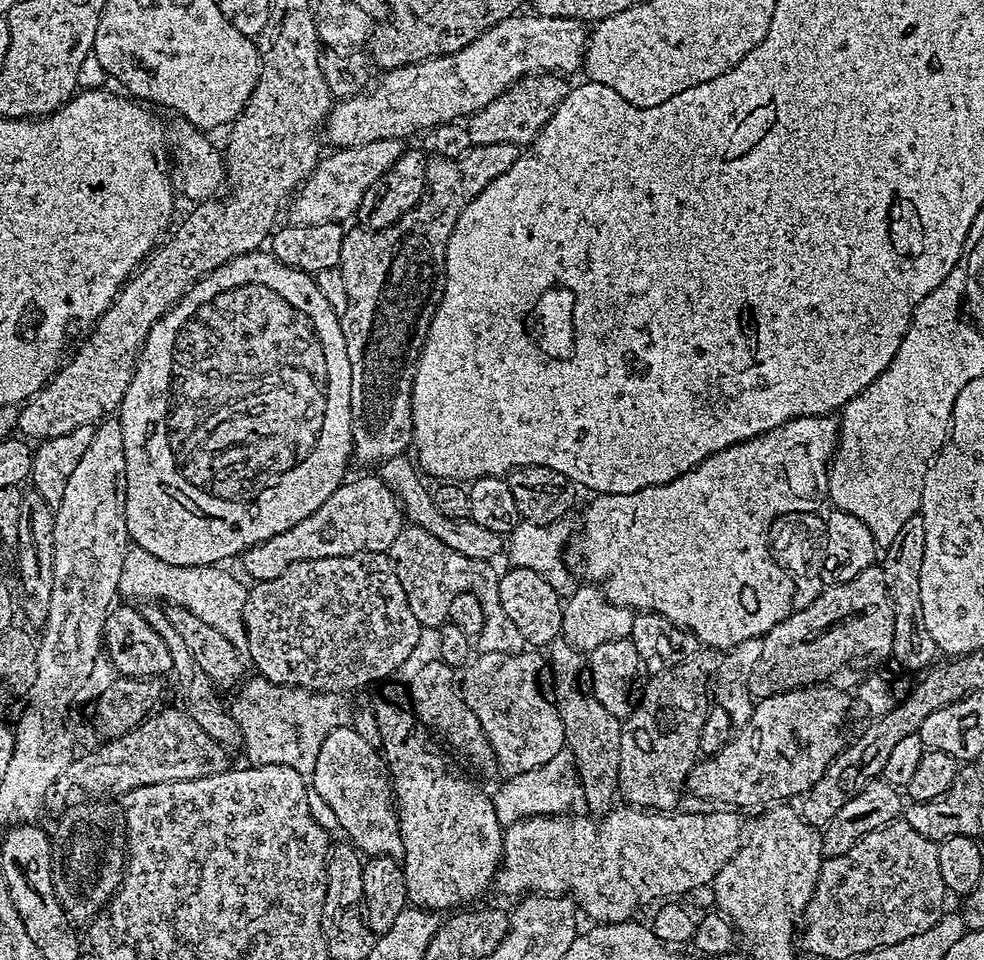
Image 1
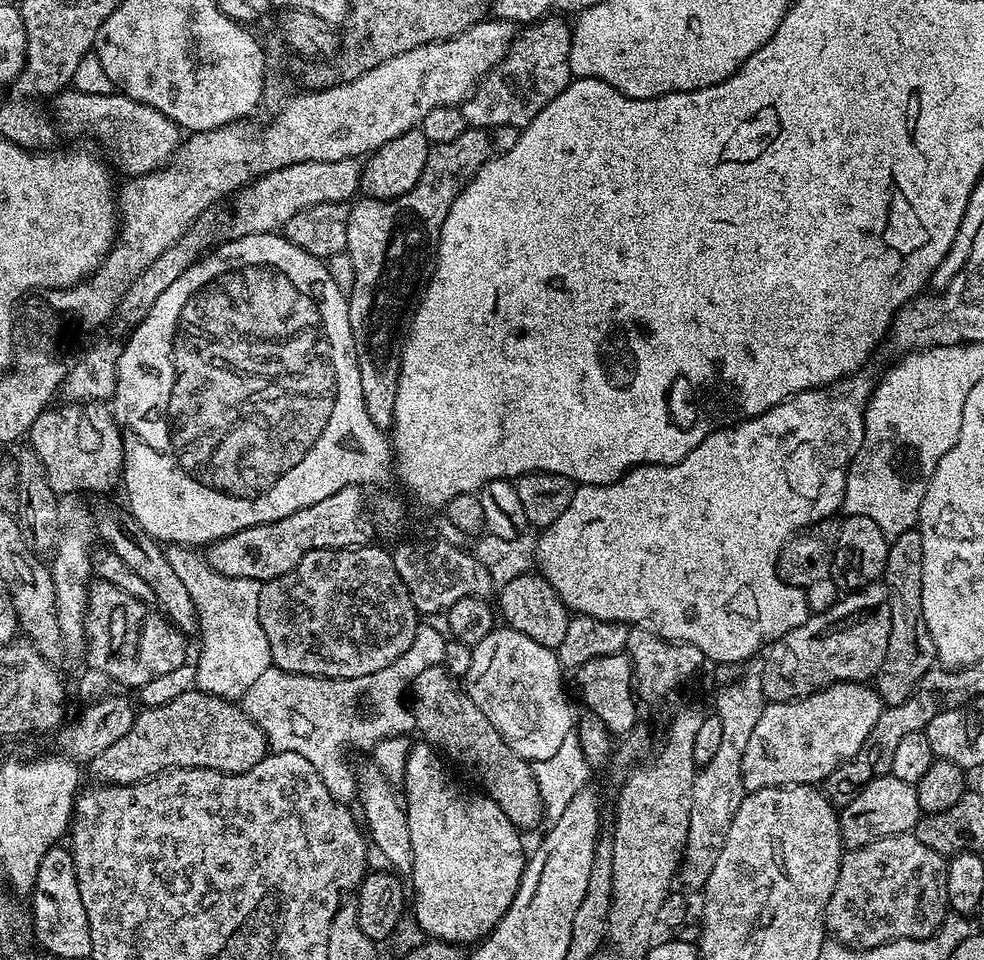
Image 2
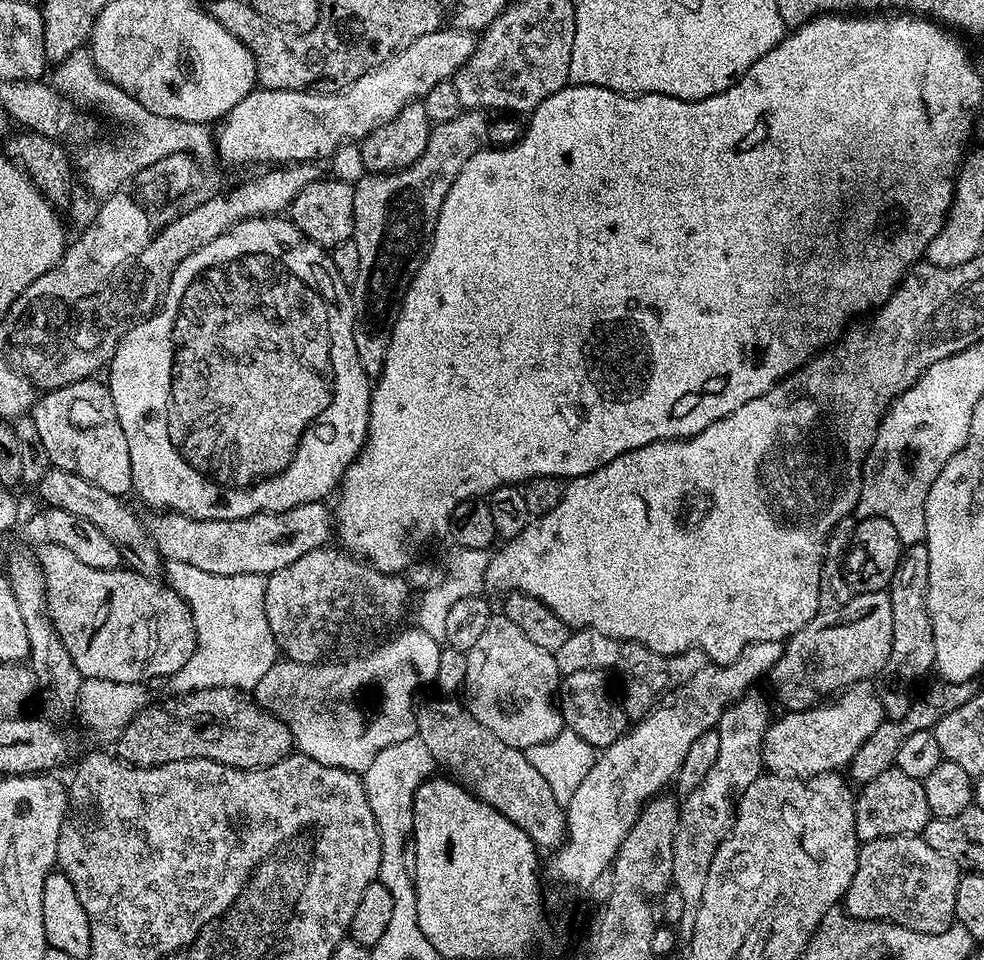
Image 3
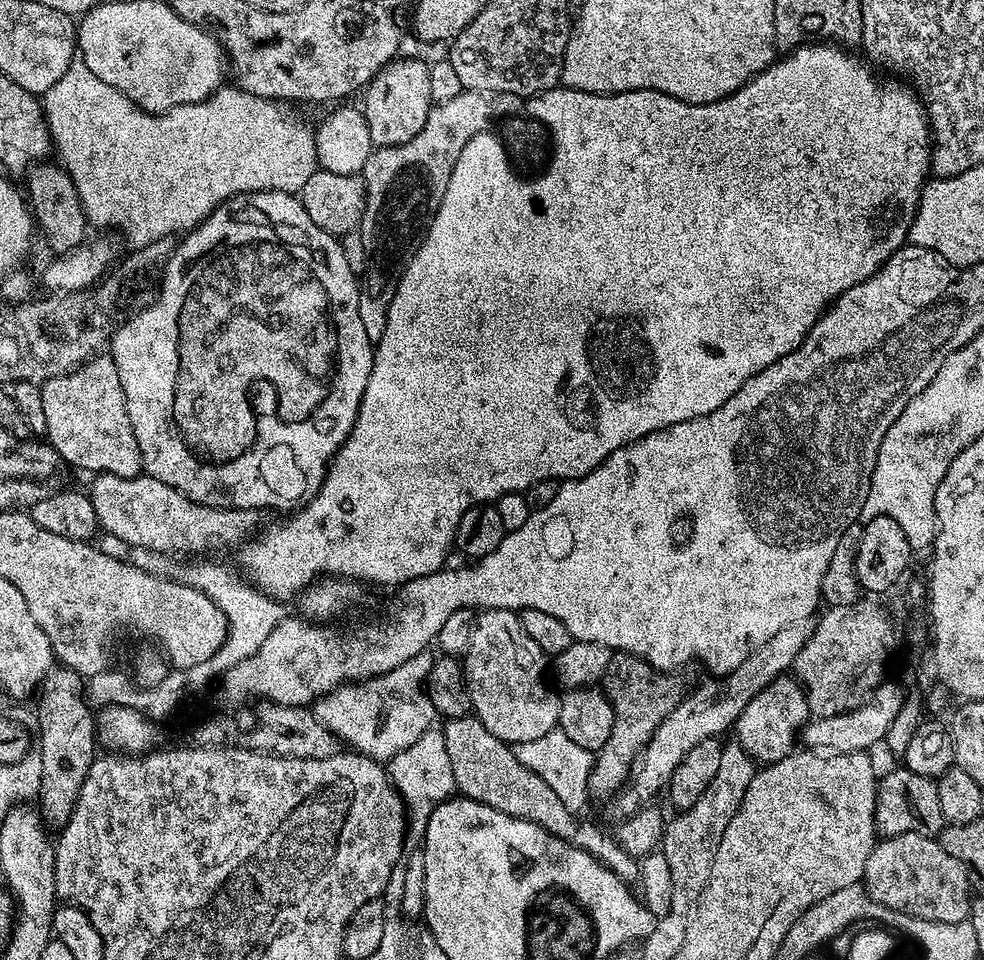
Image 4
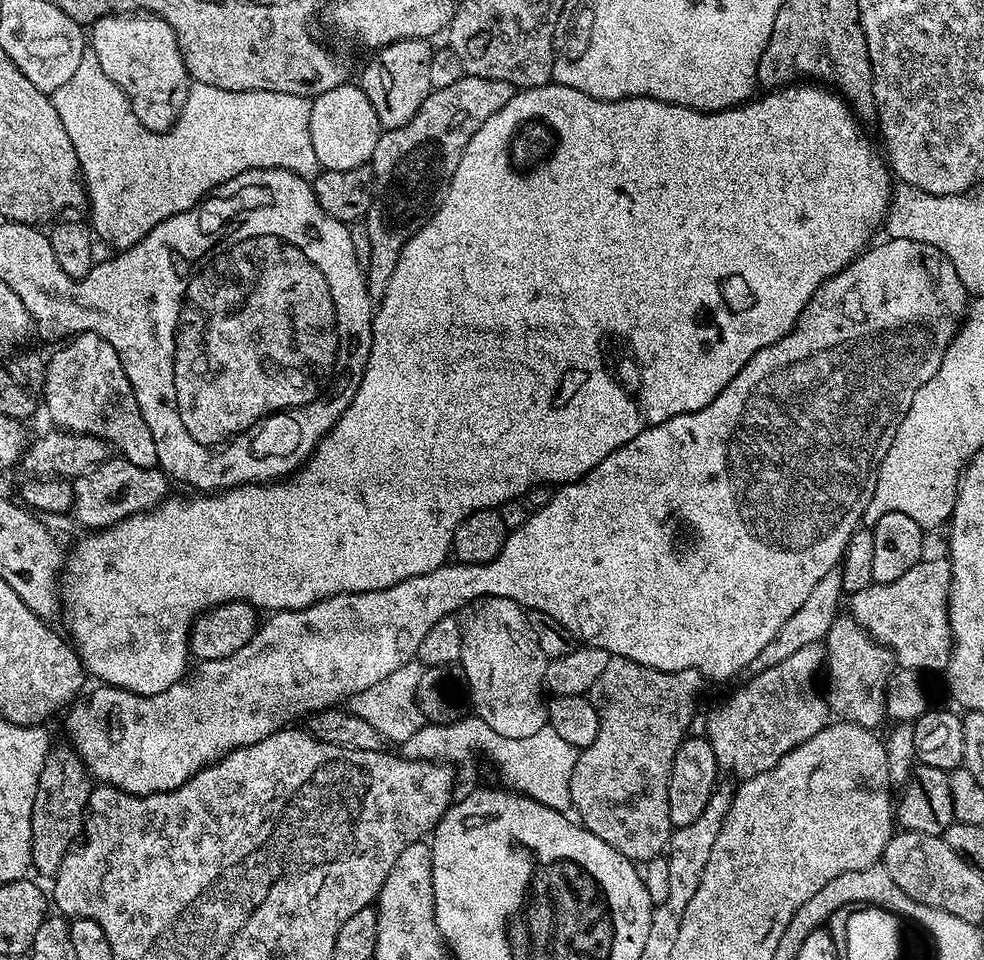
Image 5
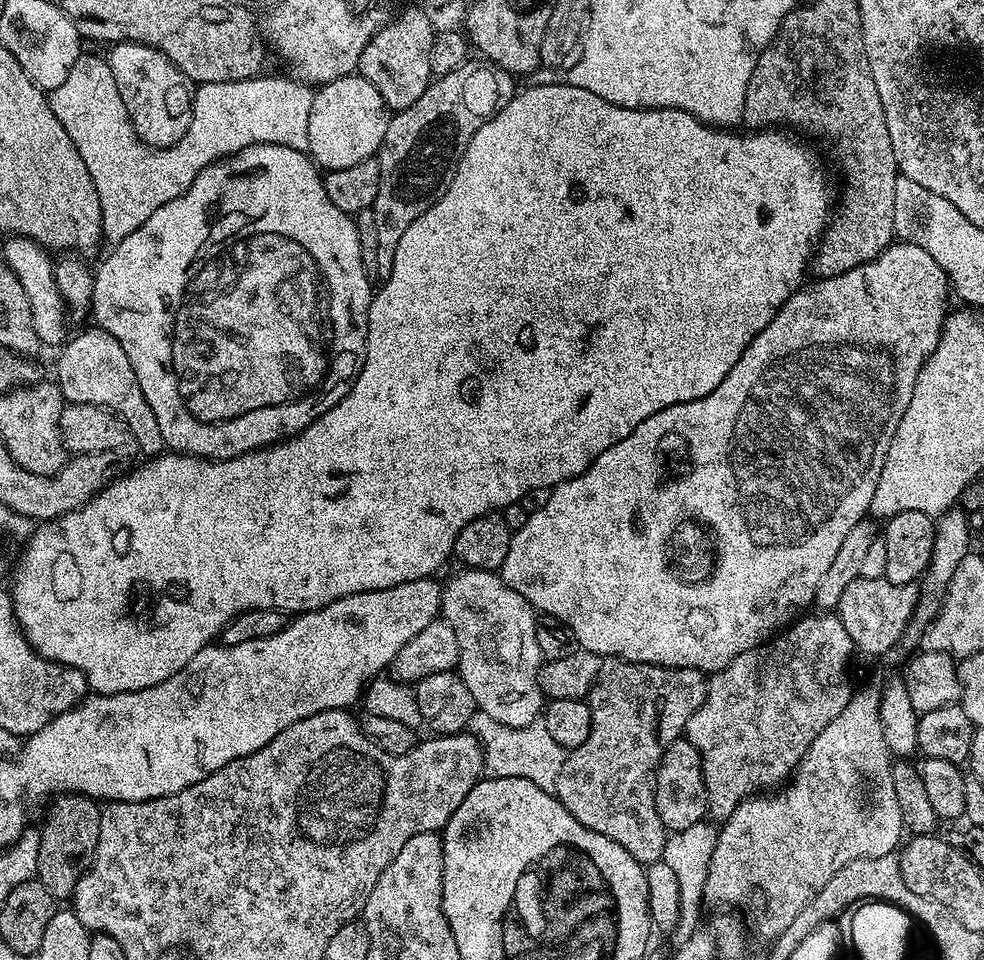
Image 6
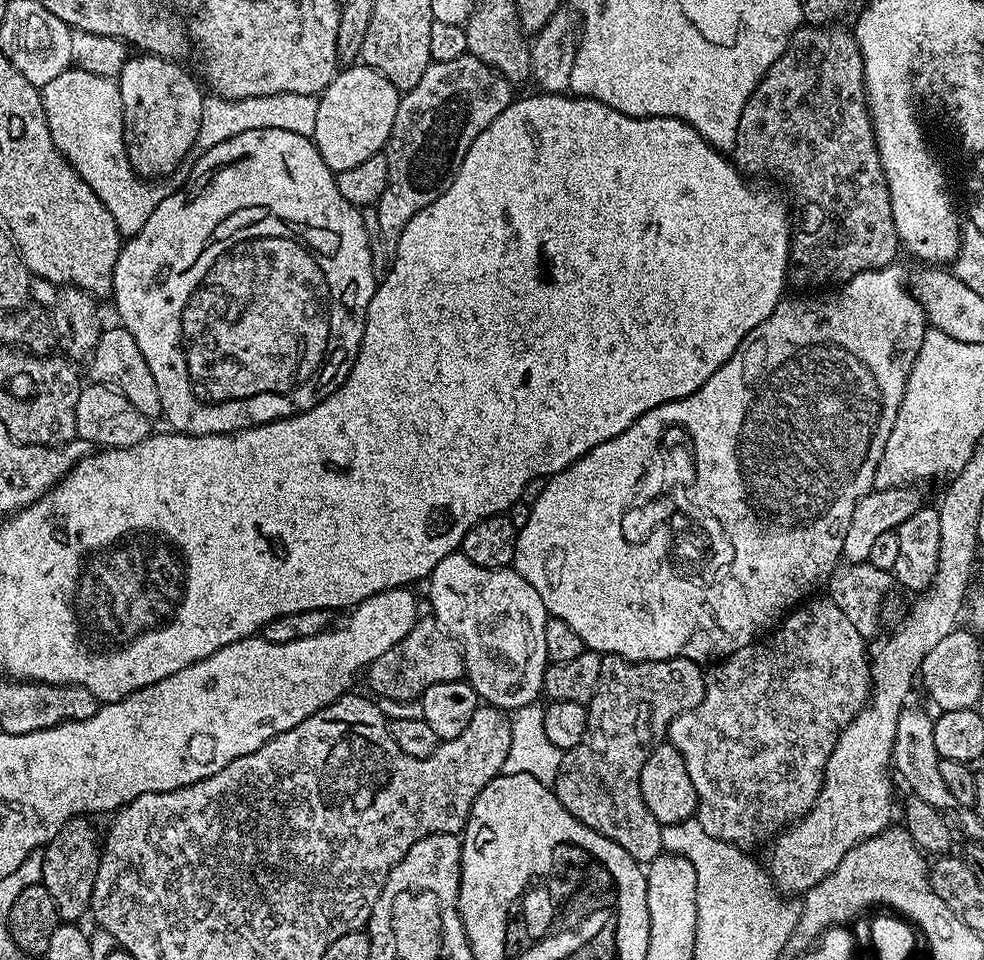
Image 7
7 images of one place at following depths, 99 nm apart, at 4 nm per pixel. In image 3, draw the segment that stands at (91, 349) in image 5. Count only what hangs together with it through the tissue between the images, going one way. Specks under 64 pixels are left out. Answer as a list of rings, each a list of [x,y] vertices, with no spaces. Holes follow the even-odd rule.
[[[97,378],[76,380],[52,392],[44,392],[33,404],[31,418],[34,426],[38,426],[42,442],[46,445],[48,463],[53,468],[70,470],[86,482],[94,482],[94,486],[102,486],[109,494],[121,498],[133,491],[132,471],[130,470],[130,446],[126,446],[126,434],[122,434],[122,426],[118,422],[118,410],[114,410],[114,398],[111,387]]]

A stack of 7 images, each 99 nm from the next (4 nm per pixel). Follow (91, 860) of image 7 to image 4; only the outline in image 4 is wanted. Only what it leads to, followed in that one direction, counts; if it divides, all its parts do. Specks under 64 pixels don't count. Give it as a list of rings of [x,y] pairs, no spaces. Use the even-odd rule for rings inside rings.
[[[63,666],[53,667],[48,677],[40,683],[36,700],[36,724],[40,727],[40,745],[38,751],[42,758],[42,782],[38,793],[38,811],[40,819],[49,829],[59,830],[64,827],[74,806],[78,802],[78,794],[82,790],[82,782],[86,782],[86,774],[90,766],[98,758],[98,737],[96,734],[96,717],[84,695],[86,684],[79,672]]]

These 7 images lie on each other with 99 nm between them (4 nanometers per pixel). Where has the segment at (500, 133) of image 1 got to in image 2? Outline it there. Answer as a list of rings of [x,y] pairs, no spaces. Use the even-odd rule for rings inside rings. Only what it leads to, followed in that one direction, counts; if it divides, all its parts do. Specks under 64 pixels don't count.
[[[553,14],[521,27],[504,59],[477,83],[474,91],[459,105],[464,123],[470,128],[491,130],[498,126],[523,129],[574,77],[570,70],[572,30],[563,15]]]

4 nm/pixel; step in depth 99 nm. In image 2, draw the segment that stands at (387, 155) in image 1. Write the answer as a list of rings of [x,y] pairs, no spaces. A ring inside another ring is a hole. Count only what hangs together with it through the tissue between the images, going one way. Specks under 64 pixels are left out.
[[[359,159],[298,162],[260,176],[235,193],[236,205],[233,206],[232,217],[228,220],[227,235],[235,238],[263,232],[280,232],[284,224],[290,222],[294,214],[298,214],[298,210],[306,210],[322,202],[343,204],[351,201],[360,186],[361,167]]]

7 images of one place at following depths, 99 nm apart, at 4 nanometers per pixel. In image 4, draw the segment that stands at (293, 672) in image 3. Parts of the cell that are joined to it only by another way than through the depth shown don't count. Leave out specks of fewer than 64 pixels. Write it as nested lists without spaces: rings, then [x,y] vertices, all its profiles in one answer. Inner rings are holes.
[[[425,650],[414,654],[414,658],[406,658],[402,666],[394,666],[381,676],[369,676],[367,680],[358,680],[350,684],[341,684],[332,692],[327,692],[315,701],[314,711],[318,722],[330,729],[349,749],[355,750],[362,756],[369,756],[372,760],[387,762],[394,754],[406,750],[413,742],[418,742],[422,734],[426,734],[433,727],[437,719],[434,706],[430,702],[426,691],[428,671],[434,656]]]

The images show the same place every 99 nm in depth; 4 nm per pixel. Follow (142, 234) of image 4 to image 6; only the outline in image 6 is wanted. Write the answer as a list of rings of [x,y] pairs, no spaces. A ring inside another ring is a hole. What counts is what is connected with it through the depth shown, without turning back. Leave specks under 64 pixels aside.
[[[81,54],[76,59],[66,82],[62,86],[51,89],[52,109],[66,126],[66,134],[70,134],[70,142],[78,146],[78,154],[82,154],[82,162],[86,162],[86,170],[90,170],[90,178],[94,178],[94,190],[98,190],[98,202],[102,206],[102,228],[104,240],[115,242],[134,234],[154,210],[166,206],[166,202],[174,202],[210,166],[214,161],[233,156],[246,146],[255,144],[281,144],[290,146],[302,153],[308,152],[308,127],[310,126],[310,106],[316,97],[315,91],[300,80],[284,76],[268,76],[261,74],[251,80],[238,82],[210,82],[199,85],[192,98],[192,117],[186,134],[174,146],[169,148],[152,148],[144,144],[132,125],[130,114],[126,110],[126,102],[122,102],[122,94],[118,94],[118,82],[114,82],[114,74],[110,70],[107,59],[101,56]]]

